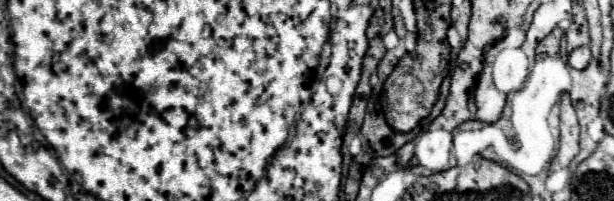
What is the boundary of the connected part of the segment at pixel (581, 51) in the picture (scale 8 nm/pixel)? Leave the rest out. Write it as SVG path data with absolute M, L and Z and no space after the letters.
M578 47L570 53L568 57L568 63L574 67L574 69L586 69L588 63L592 59L592 53L590 53L590 47Z

